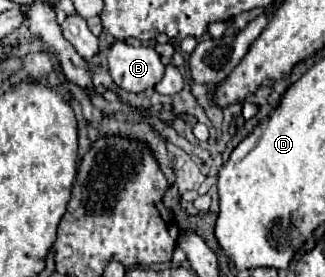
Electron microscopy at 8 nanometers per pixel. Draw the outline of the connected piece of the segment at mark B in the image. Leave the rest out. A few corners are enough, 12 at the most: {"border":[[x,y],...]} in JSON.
{"border":[[115,41],[109,73],[139,93],[163,79],[165,65],[147,45]]}

